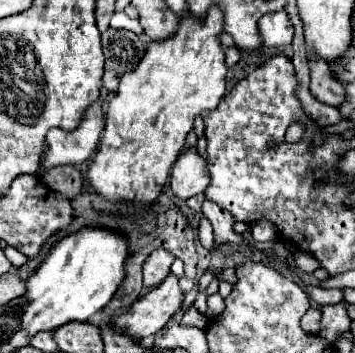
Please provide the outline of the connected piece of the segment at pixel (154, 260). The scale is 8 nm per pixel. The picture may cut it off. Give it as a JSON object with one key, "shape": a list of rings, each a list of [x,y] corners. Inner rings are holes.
{"shape":[[[155,249],[143,265],[143,285],[157,287],[169,275],[169,267],[173,261],[175,261],[175,257],[169,251]]]}

